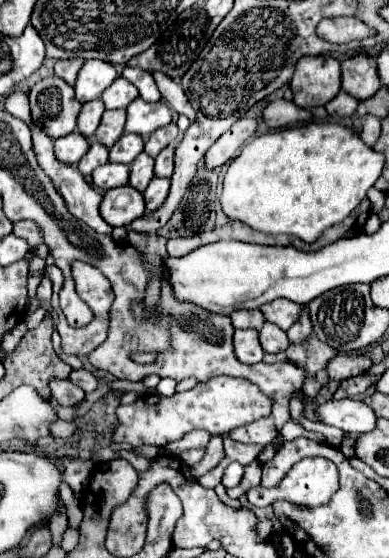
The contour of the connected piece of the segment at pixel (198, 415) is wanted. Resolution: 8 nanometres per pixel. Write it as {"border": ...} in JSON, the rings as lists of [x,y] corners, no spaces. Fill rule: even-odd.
{"border":[[[216,376],[206,384],[196,384],[188,392],[174,394],[172,398],[156,396],[156,394],[142,394],[136,402],[128,406],[118,406],[118,428],[112,434],[113,442],[126,442],[134,447],[142,445],[158,446],[164,448],[170,442],[180,440],[186,432],[204,428],[210,434],[224,436],[230,430],[252,424],[260,418],[270,414],[272,400],[260,394],[260,388],[248,380],[232,378],[232,376]]]}

